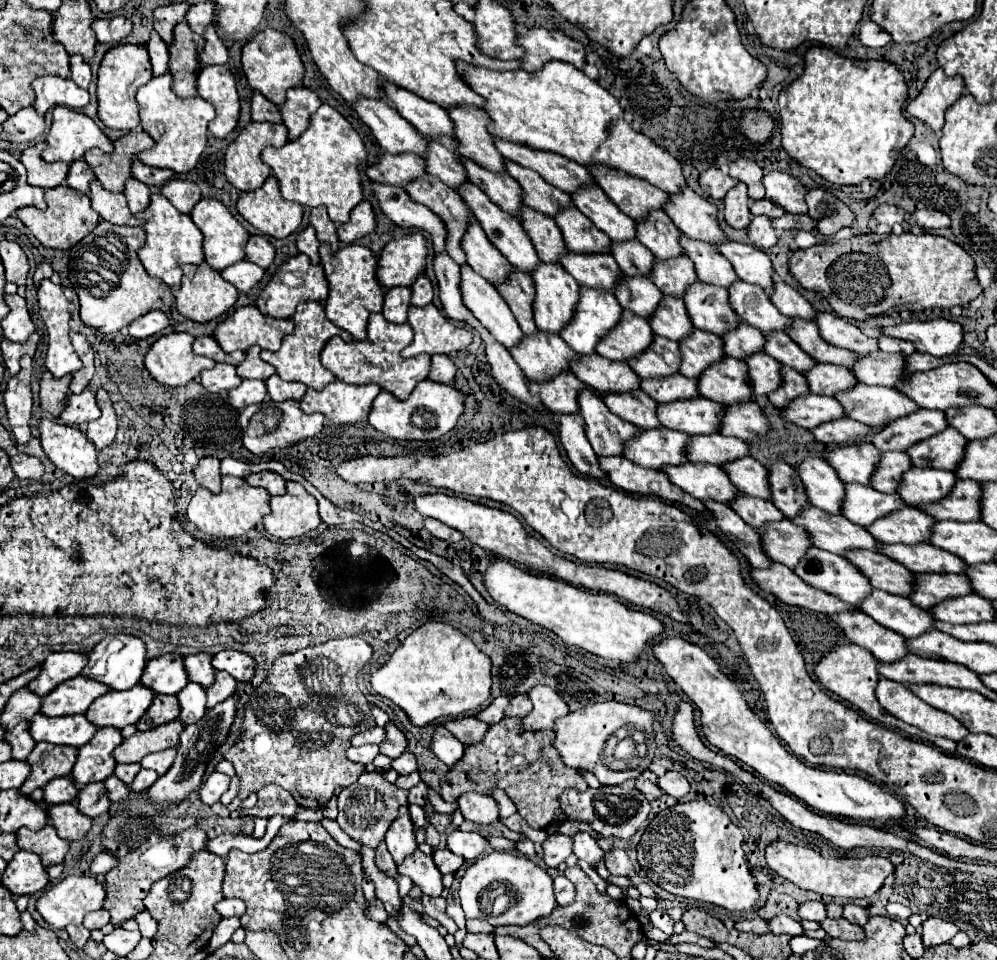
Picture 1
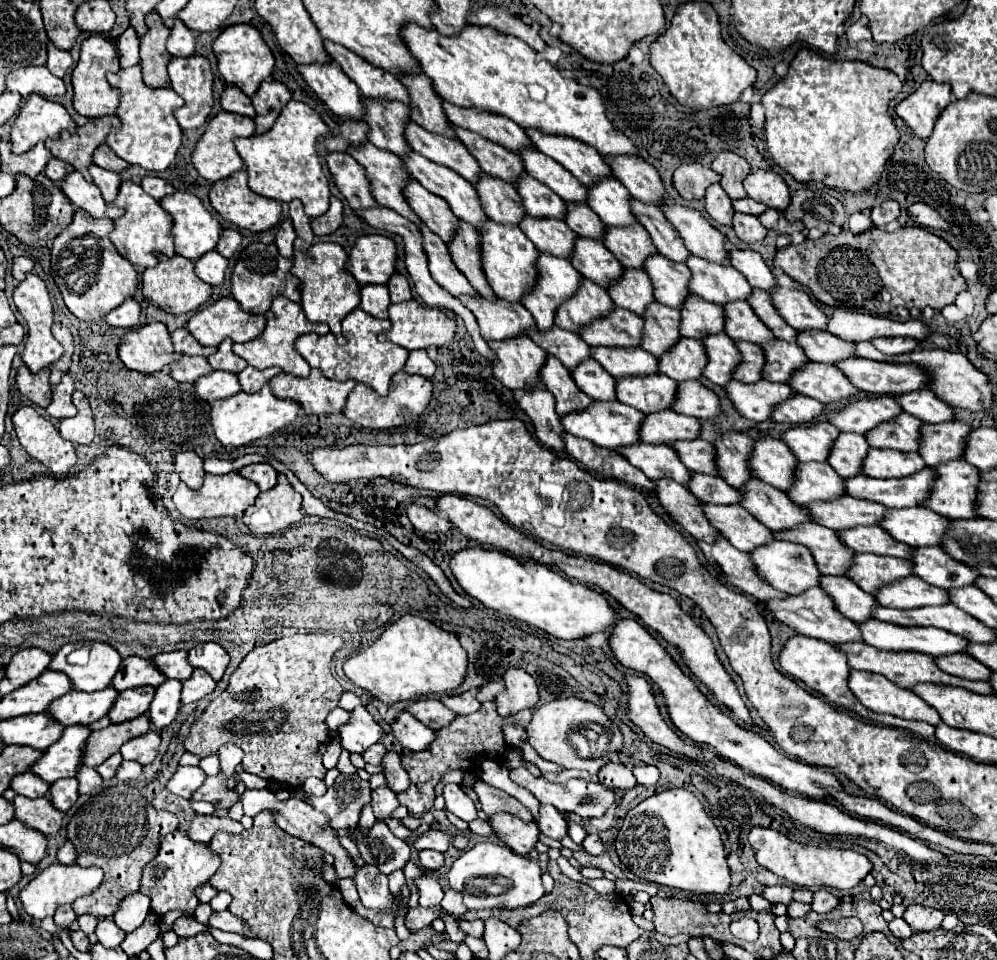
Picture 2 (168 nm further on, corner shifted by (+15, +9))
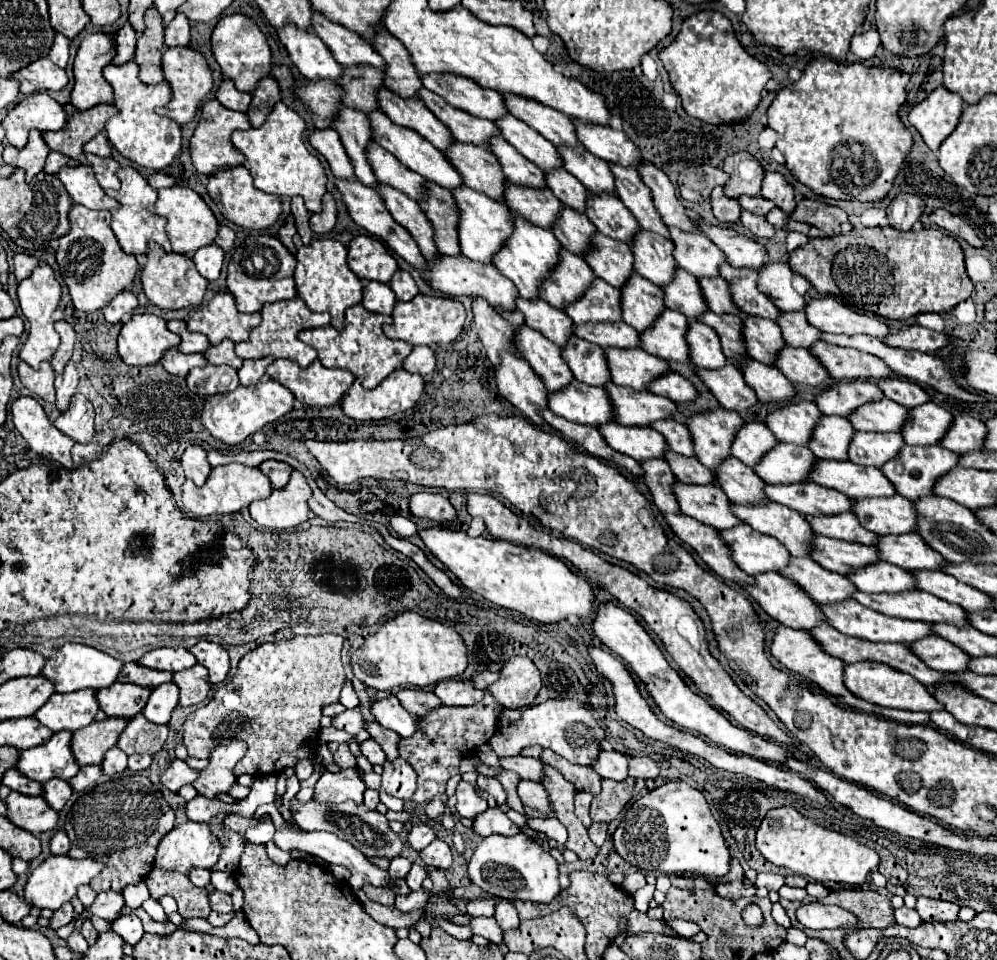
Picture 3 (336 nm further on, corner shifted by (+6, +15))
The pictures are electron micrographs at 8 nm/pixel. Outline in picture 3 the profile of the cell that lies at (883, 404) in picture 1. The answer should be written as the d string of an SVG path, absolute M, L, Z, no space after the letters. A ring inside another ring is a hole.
M784 345L782 351L778 351L778 355L774 357L774 367L792 383L808 383L808 385L830 383L826 369L818 365L816 357L810 357L808 349Z

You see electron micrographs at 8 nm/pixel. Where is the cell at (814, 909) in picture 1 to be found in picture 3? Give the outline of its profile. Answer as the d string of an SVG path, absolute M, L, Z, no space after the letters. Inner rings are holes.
M758 873L754 885L756 887L766 887L768 891L780 891L780 887L784 885L784 877L774 875L774 873Z

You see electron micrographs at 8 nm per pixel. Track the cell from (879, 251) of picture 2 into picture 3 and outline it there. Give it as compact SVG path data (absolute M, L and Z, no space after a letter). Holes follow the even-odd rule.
M894 227L852 229L846 235L810 239L804 247L798 247L790 253L788 263L798 275L810 281L818 293L836 295L850 307L898 321L918 313L948 313L958 303L966 301L974 291L974 285L964 267L964 253L960 243L938 229L912 229L906 233Z

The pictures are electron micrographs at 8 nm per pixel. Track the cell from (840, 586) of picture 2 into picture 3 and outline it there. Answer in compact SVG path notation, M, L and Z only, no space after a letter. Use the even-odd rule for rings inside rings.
M790 557L788 565L778 573L794 581L794 585L806 591L810 599L816 603L834 603L834 601L850 599L850 593L854 593L854 585L844 575L830 573L808 557L806 559Z

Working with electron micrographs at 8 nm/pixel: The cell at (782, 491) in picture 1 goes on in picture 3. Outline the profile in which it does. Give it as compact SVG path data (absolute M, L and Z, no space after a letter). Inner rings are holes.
M724 407L710 409L706 413L696 413L688 417L686 427L694 439L696 459L708 467L716 469L726 455L730 455L730 441L734 433L744 425L736 411Z

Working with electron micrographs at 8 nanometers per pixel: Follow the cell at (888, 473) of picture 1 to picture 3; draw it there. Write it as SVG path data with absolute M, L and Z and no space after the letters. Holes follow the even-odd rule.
M822 415L808 441L808 449L820 459L844 461L852 435L854 429L848 419L838 415Z

